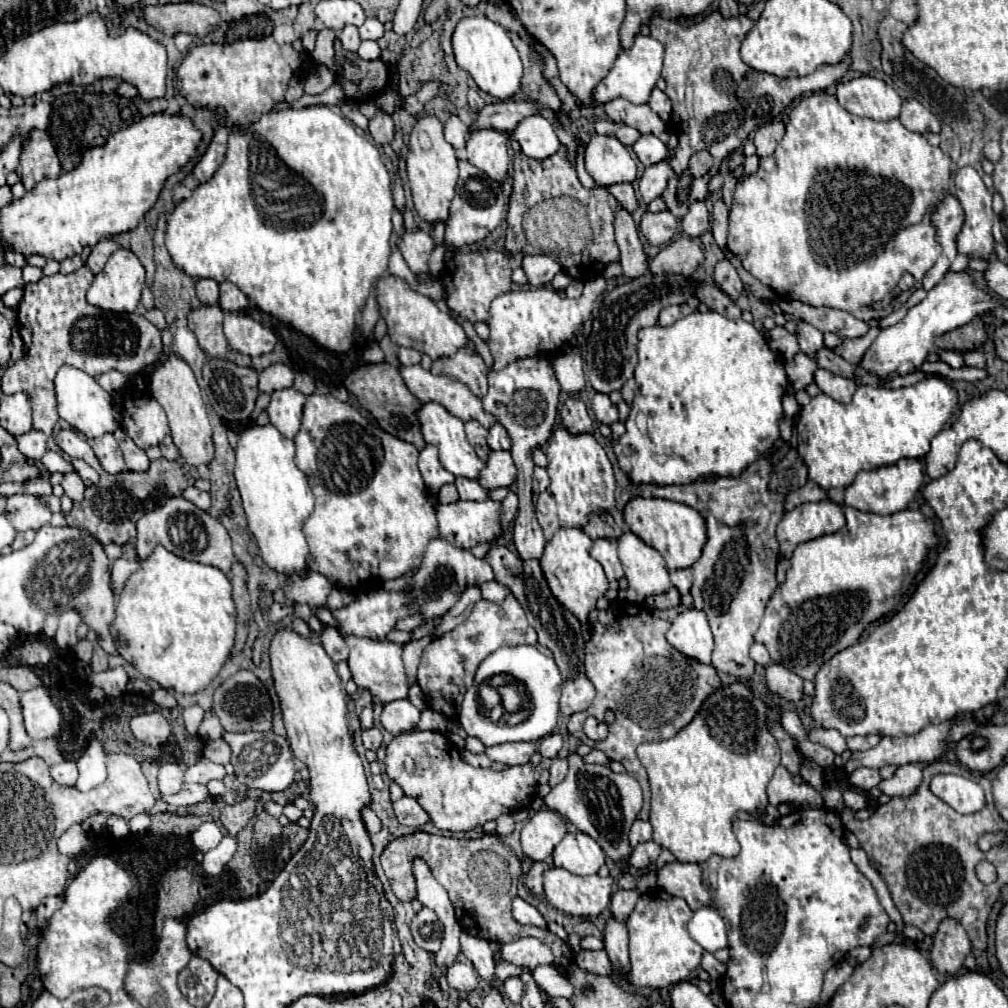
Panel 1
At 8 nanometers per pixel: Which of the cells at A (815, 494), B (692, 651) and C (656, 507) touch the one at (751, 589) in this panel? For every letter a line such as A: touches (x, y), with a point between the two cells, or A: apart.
A: touches (784, 502)
B: touches (711, 634)
C: touches (694, 509)

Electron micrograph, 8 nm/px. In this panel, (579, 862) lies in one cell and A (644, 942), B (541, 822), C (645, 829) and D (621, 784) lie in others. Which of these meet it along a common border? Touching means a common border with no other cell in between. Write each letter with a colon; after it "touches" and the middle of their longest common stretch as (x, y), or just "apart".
A: apart
B: touches (557, 844)
C: apart
D: touches (592, 838)

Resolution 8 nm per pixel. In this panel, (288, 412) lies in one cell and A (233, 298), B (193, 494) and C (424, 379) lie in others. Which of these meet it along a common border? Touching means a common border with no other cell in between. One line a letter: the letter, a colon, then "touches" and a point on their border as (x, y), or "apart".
A: apart
B: apart
C: apart

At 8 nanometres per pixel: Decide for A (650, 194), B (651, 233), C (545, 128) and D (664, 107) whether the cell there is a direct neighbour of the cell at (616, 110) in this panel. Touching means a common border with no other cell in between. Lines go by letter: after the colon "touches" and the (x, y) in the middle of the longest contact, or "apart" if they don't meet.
A: apart
B: apart
C: apart
D: touches (656, 113)

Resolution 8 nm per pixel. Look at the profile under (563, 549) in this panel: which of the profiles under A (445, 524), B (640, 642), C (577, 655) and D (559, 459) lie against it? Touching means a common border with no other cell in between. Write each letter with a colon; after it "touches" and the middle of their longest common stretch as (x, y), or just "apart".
A: apart
B: touches (588, 614)
C: touches (554, 596)
D: touches (560, 529)

